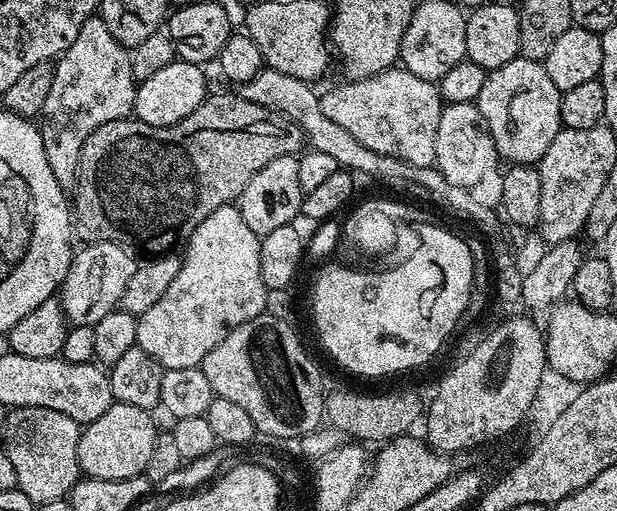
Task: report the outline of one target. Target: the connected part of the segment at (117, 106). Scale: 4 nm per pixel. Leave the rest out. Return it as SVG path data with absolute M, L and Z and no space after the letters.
M100 16L89 18L79 28L79 36L75 36L75 44L67 48L53 66L51 92L47 92L45 106L39 115L39 129L43 136L43 152L47 156L47 164L51 164L51 172L55 180L66 190L72 191L77 184L79 160L83 152L83 144L95 128L103 124L111 124L111 120L128 118L133 114L133 105L137 95L137 83L133 81L131 72L131 54L115 36L111 36L111 28Z

